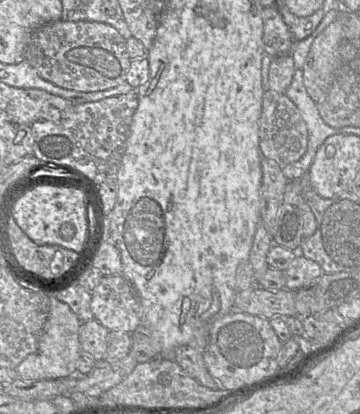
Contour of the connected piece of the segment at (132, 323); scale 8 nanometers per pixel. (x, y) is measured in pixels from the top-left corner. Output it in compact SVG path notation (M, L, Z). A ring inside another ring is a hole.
M103 276L91 294L93 316L109 331L133 333L140 328L139 296L125 276Z

